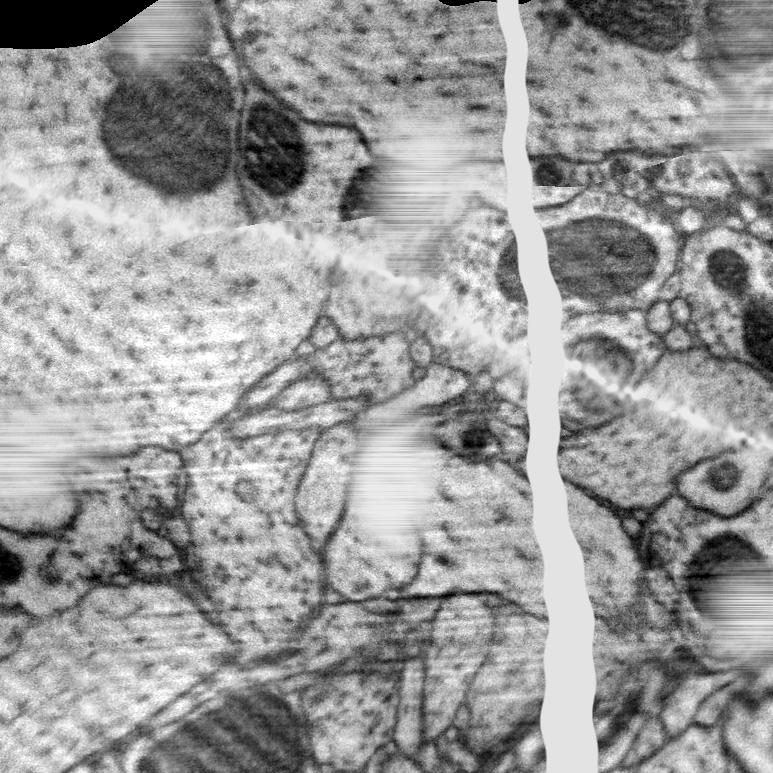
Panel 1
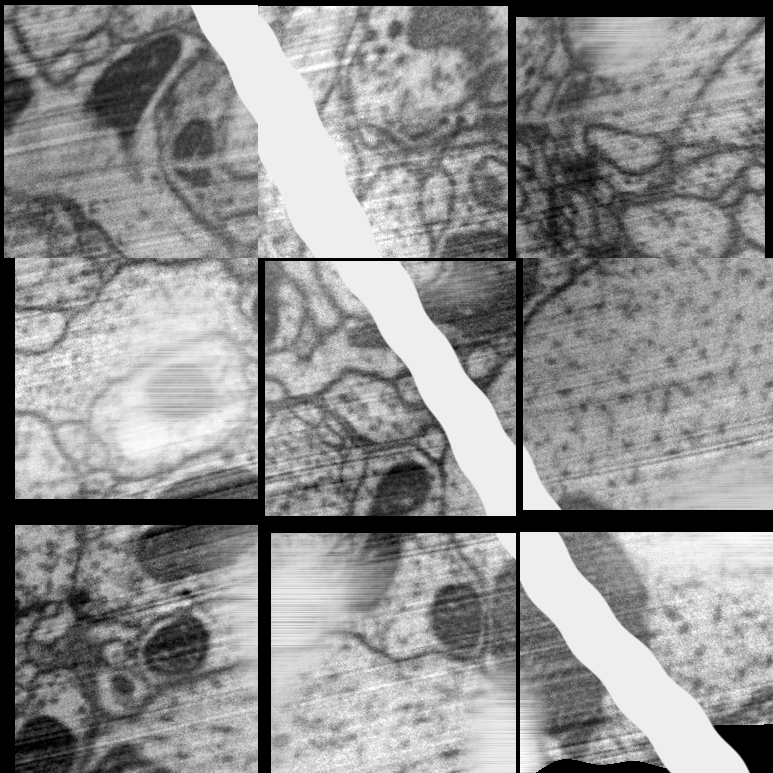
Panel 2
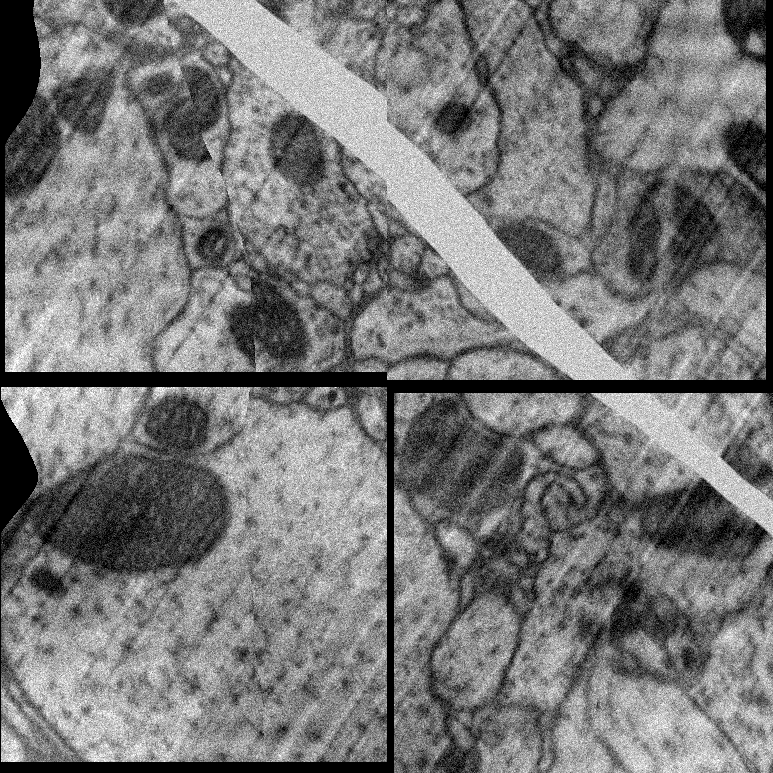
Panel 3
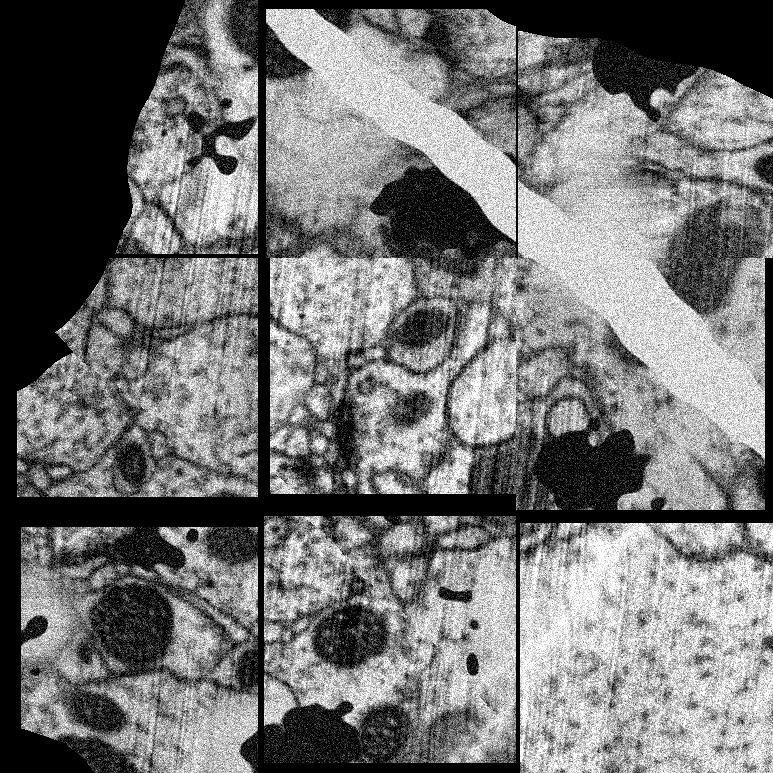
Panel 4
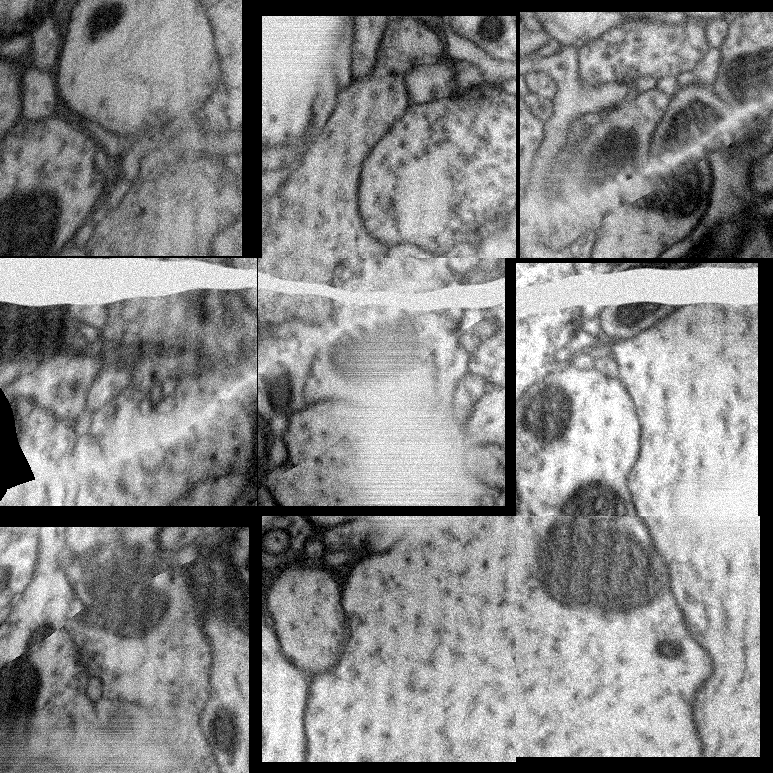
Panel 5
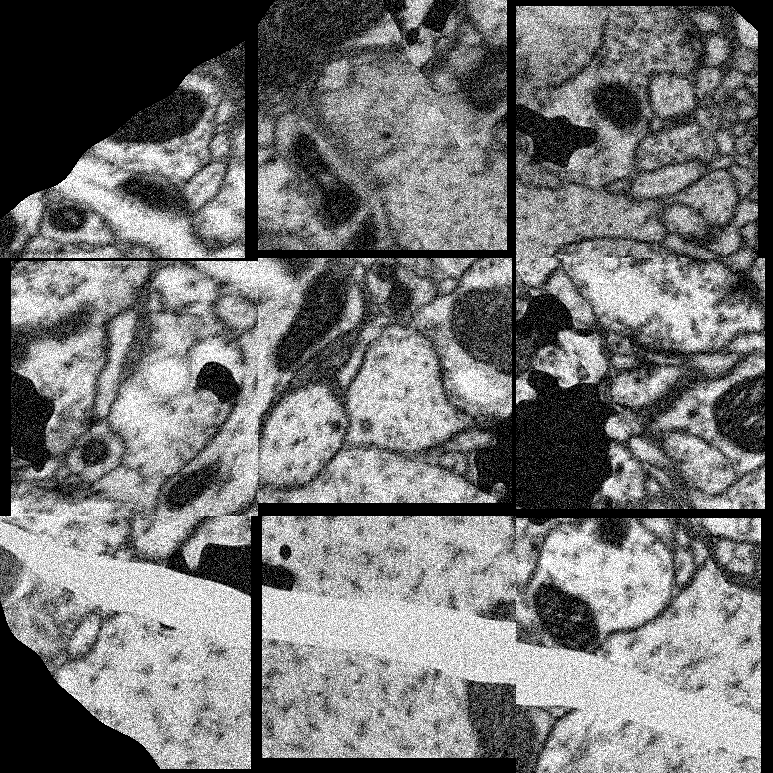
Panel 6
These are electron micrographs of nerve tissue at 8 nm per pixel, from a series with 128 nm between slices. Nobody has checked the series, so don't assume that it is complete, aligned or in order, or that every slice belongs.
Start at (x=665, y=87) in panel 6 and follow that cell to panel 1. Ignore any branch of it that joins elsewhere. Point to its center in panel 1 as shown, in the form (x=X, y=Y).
(x=726, y=485)

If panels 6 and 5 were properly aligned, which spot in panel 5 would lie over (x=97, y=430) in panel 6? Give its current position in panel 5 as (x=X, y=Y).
(x=110, y=720)

